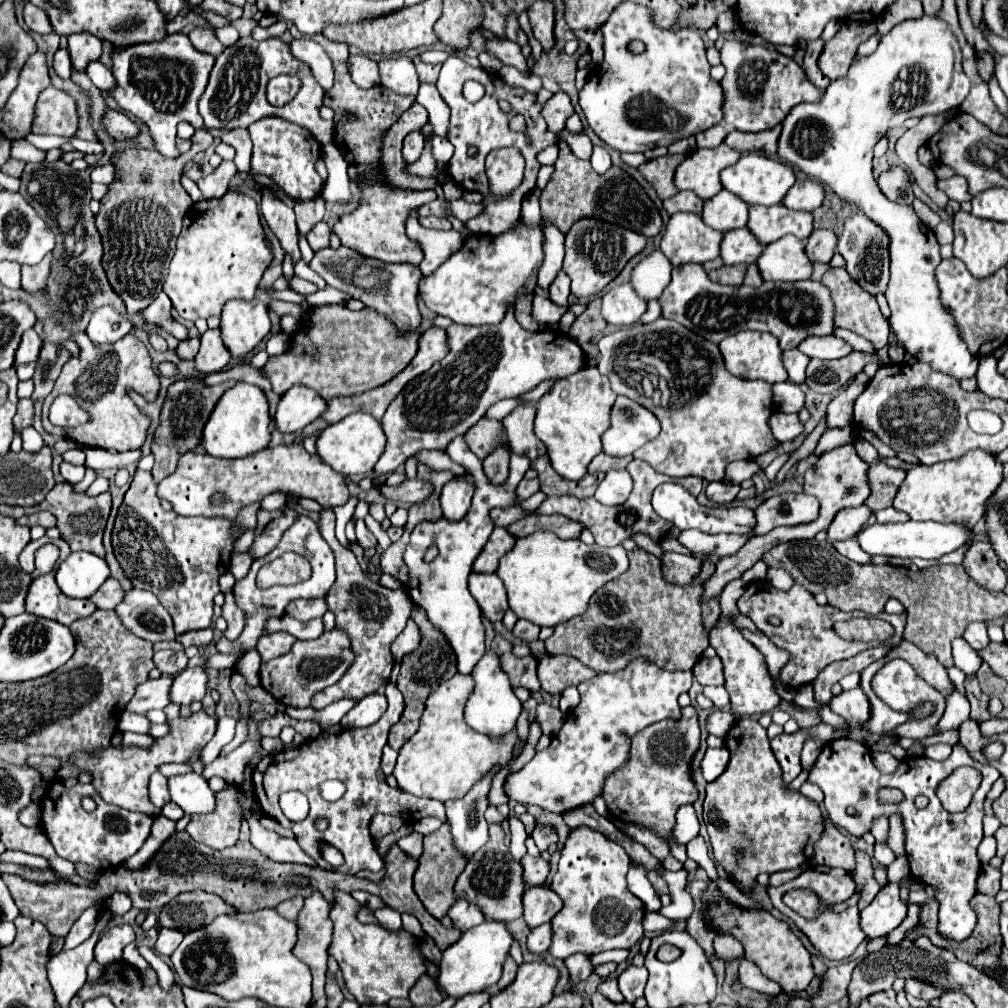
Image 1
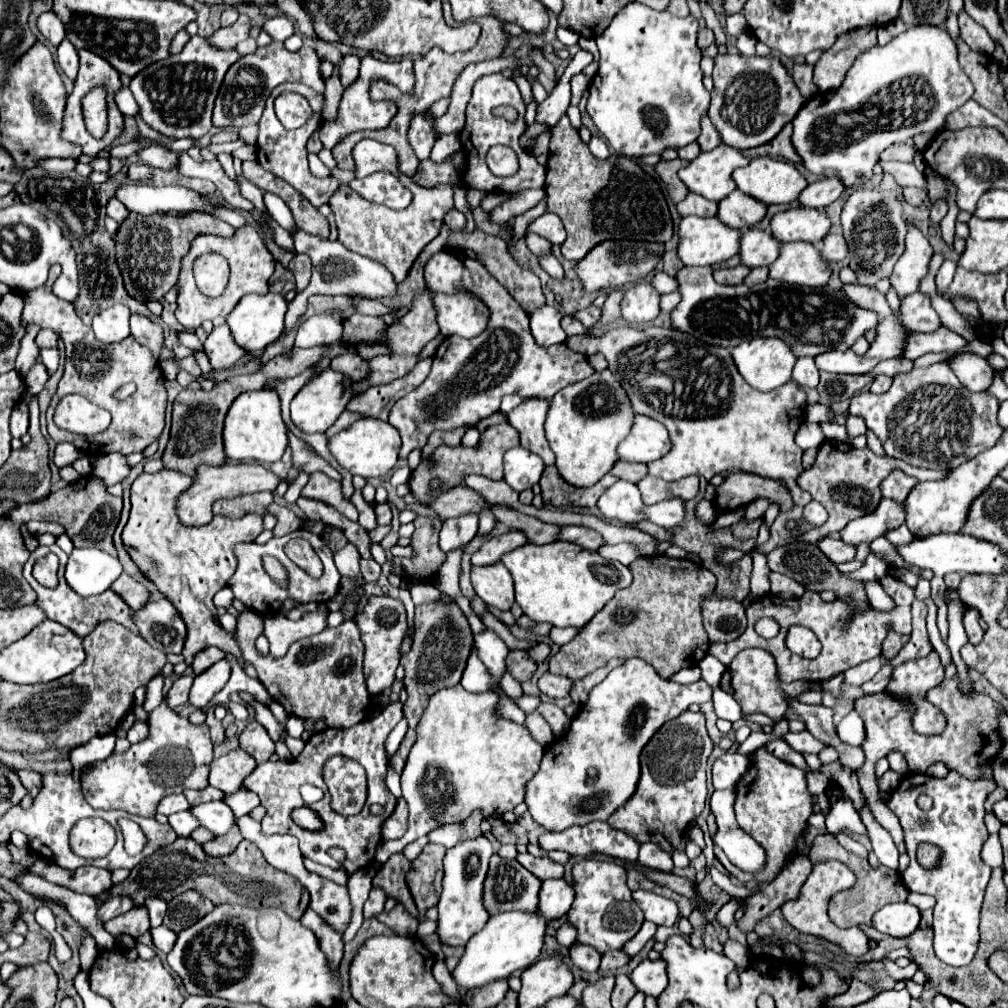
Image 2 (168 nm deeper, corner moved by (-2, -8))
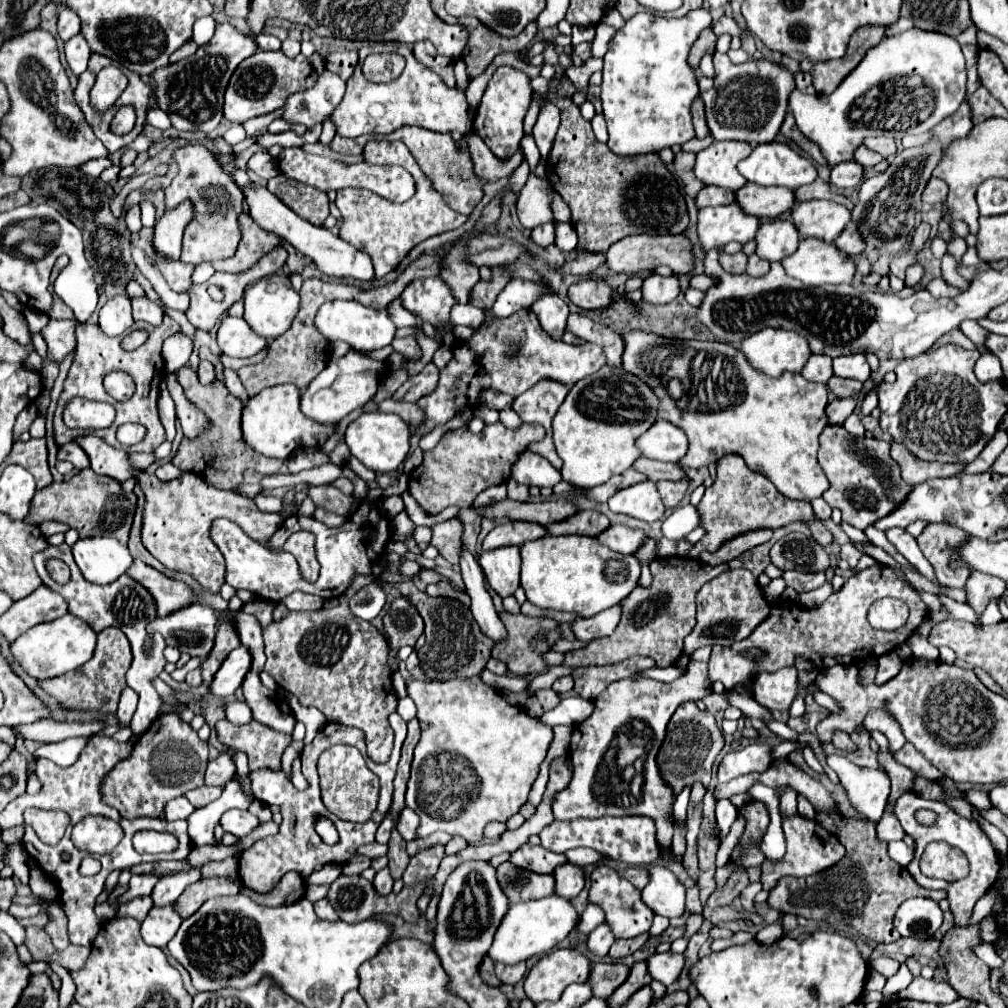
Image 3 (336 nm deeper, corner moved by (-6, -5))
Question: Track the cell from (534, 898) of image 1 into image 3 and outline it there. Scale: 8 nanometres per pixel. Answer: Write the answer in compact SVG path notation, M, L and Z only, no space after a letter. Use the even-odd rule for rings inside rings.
M571 863L557 867L553 877L555 877L555 893L559 893L559 897L567 897L567 899L577 897L585 885L581 867L575 867Z

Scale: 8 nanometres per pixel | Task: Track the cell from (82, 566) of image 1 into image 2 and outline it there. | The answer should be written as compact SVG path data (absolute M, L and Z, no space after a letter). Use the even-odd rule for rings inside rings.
M75 548L69 556L65 578L81 596L95 596L111 588L123 566L115 556L97 548Z

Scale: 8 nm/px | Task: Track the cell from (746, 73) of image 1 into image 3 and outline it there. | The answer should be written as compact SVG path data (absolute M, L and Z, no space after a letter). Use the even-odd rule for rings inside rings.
M713 53L713 63L715 85L701 93L711 135L717 141L745 141L749 145L771 143L779 133L789 105L789 95L795 89L793 75L783 65L767 59L749 59L747 63L735 65L727 55Z

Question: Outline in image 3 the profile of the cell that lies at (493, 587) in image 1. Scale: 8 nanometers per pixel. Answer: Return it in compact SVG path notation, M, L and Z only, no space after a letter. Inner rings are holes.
M499 547L493 551L483 551L479 565L485 573L485 579L499 597L509 597L519 587L519 547Z

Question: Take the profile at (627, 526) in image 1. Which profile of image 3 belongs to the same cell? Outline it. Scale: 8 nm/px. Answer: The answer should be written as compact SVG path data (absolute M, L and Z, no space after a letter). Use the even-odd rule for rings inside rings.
M685 477L683 481L659 481L657 491L663 499L663 505L669 509L677 507L689 489L689 483L691 483L689 477Z

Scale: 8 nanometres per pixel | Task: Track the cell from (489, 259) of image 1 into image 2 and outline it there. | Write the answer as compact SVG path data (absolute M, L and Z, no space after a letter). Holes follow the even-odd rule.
M467 292L453 296L435 294L435 308L439 308L439 328L443 336L463 336L473 338L483 332L487 326L487 308L481 300Z

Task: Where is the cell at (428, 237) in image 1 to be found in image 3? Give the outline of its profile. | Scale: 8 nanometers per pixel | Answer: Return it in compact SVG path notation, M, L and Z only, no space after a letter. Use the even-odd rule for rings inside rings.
M485 309L483 325L469 339L459 341L451 353L453 357L441 369L435 391L417 401L417 407L425 413L425 417L421 425L409 425L411 435L423 437L437 425L445 425L457 413L479 407L481 393L487 389L517 397L519 393L531 389L531 385L545 379L573 387L575 381L593 375L605 365L603 349L593 343L567 345L553 341L541 329L531 309L521 309L509 317L495 317L491 309ZM465 401L469 407L465 407Z

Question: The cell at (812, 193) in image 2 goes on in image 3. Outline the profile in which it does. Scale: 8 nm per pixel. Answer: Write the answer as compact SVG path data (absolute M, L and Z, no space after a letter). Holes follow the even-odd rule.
M845 161L833 167L829 175L829 183L839 189L853 189L863 177L863 165L857 161Z

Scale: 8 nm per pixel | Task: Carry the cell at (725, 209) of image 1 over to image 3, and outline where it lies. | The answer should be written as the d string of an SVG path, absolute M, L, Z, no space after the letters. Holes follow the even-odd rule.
M745 183L735 191L735 203L743 207L743 213L759 219L775 219L783 211L791 209L795 197L791 189L763 189L761 185Z

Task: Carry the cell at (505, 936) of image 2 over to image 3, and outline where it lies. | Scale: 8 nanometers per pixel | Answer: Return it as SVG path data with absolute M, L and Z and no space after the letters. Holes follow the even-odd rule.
M559 895L543 897L537 901L515 903L509 907L499 929L495 931L493 945L487 955L493 959L493 963L503 963L503 965L515 965L519 961L527 961L533 955L543 955L551 951L557 943L561 943L571 929L575 929L577 919L579 915L573 909L573 905Z

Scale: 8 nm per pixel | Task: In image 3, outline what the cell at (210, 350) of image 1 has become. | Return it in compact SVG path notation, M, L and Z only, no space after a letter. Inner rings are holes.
M225 317L217 331L217 343L229 357L251 357L267 345L267 339L255 335L243 317Z

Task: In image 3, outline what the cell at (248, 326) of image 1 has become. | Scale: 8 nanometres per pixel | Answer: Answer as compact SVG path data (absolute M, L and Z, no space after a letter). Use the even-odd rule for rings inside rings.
M271 275L253 283L245 291L243 303L245 303L243 319L251 325L251 329L265 339L275 339L291 327L291 321L295 319L297 309L299 309L299 295L293 291L287 275Z

